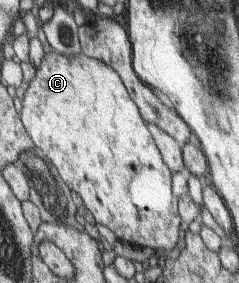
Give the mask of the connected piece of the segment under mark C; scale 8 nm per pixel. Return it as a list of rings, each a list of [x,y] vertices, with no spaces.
[[[52,49],[48,54],[44,54],[40,68],[37,69],[36,75],[29,82],[29,86],[24,93],[22,110],[19,115],[35,146],[40,148],[50,159],[50,162],[56,166],[60,178],[68,185],[68,188],[80,195],[84,206],[92,212],[96,224],[108,227],[115,233],[116,238],[126,240],[129,243],[148,246],[148,248],[155,250],[165,249],[171,253],[175,252],[176,242],[180,238],[180,234],[178,234],[180,232],[178,230],[180,228],[180,216],[178,216],[178,198],[172,192],[172,172],[168,170],[167,163],[162,162],[163,155],[158,152],[159,148],[156,148],[156,144],[154,144],[154,140],[152,140],[152,136],[150,136],[150,132],[146,128],[146,121],[142,118],[138,105],[130,98],[127,87],[116,69],[82,53],[74,54],[74,56],[64,56]]]

